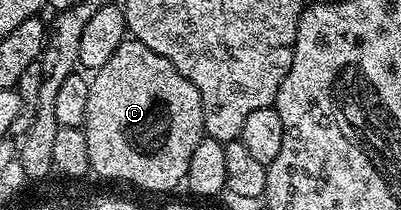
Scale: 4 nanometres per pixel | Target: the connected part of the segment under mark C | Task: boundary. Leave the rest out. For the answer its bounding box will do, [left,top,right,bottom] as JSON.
[82,37,205,191]

